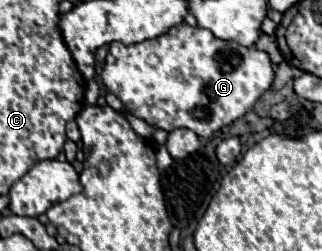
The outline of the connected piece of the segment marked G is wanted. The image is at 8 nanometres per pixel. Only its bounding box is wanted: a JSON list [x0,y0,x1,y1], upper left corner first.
[103,24,273,138]

